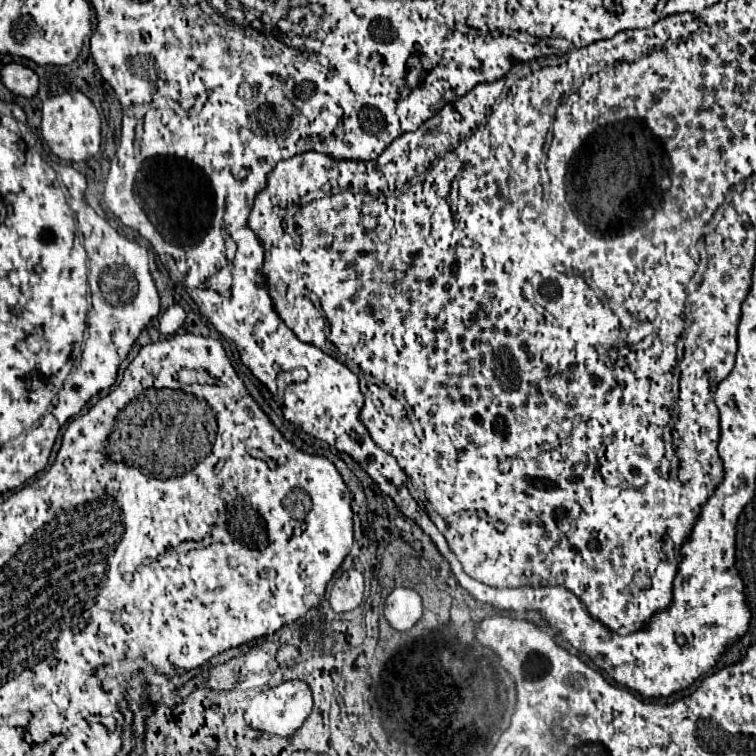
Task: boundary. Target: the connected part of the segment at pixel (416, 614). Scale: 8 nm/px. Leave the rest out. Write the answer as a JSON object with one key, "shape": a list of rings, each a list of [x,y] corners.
{"shape":[[[397,587],[385,599],[383,615],[385,615],[385,619],[389,621],[389,625],[393,629],[407,631],[419,621],[421,611],[423,611],[421,597],[413,589]]]}

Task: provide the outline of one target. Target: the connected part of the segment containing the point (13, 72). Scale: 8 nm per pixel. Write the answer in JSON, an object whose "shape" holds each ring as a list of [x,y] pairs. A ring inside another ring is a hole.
{"shape":[[[9,63],[1,71],[1,81],[3,85],[13,93],[13,95],[23,95],[23,97],[33,97],[39,89],[39,79],[37,75],[21,65],[21,63]]]}

